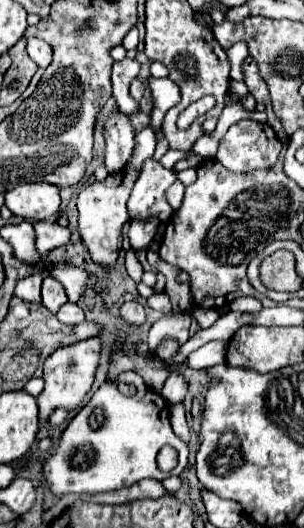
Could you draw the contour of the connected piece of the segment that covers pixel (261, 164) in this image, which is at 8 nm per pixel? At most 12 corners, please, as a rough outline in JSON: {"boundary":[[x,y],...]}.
{"boundary":[[235,122],[217,160],[231,172],[275,166],[281,144],[269,124]]}

